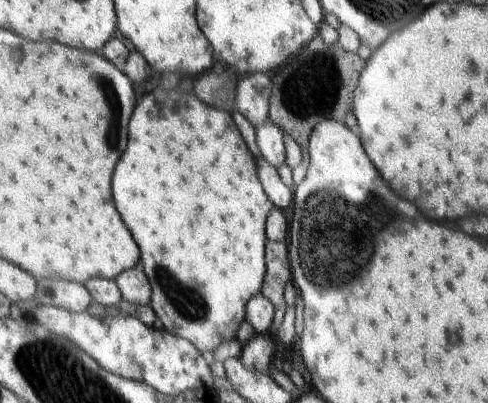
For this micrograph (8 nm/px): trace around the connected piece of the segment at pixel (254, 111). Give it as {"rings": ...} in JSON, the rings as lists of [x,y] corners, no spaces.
{"rings":[[[262,72],[238,78],[233,107],[242,113],[254,128],[269,118],[271,87],[270,79]]]}

